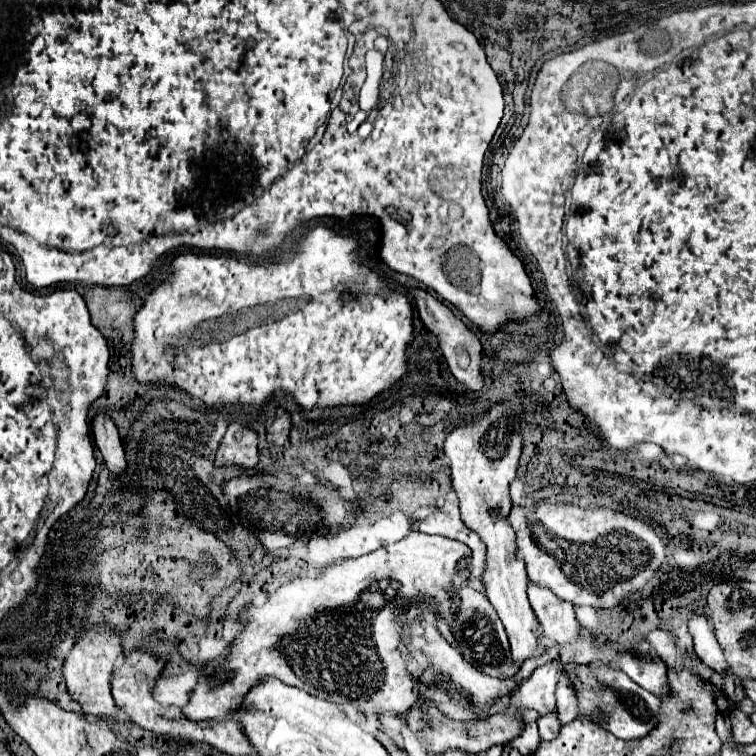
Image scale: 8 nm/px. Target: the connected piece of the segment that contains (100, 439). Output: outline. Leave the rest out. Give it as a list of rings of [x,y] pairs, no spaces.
[[[97,413],[93,419],[93,437],[105,459],[105,465],[111,475],[119,475],[125,469],[125,455],[117,425],[109,413]]]

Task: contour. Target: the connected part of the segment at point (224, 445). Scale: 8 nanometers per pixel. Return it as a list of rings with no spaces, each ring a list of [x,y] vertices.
[[[233,421],[217,449],[215,465],[257,465],[257,431],[249,429],[245,423]]]

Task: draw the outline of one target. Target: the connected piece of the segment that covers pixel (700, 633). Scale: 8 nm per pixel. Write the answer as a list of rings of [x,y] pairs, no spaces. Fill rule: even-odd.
[[[695,613],[695,617],[691,617],[687,627],[691,629],[693,647],[695,647],[695,653],[699,655],[699,659],[721,675],[733,675],[731,667],[723,659],[723,651],[713,635],[709,623],[707,623],[705,613]]]

